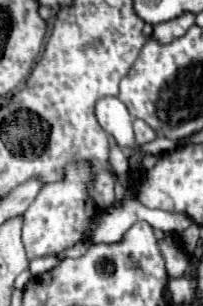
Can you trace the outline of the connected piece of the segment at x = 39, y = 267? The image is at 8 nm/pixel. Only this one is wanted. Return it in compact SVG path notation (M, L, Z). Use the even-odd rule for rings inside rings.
M37 258L33 262L29 262L29 270L33 276L41 276L45 272L49 272L53 266L57 266L59 260L57 258Z

